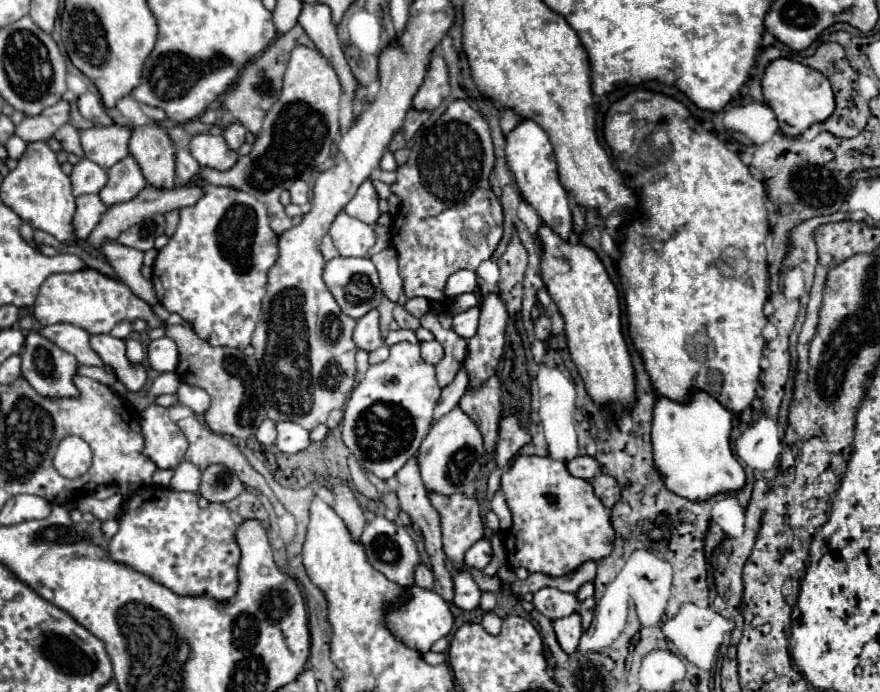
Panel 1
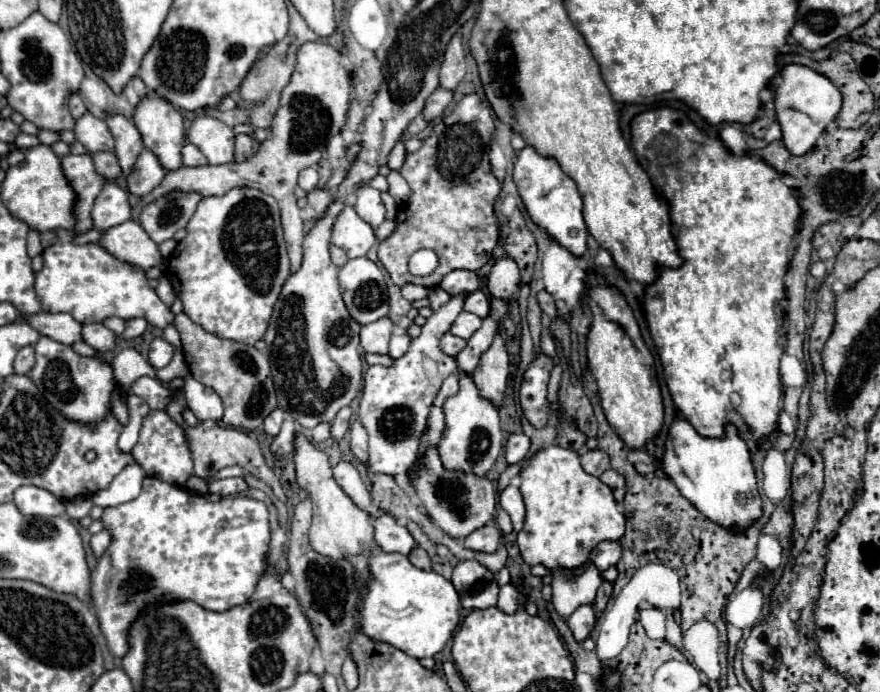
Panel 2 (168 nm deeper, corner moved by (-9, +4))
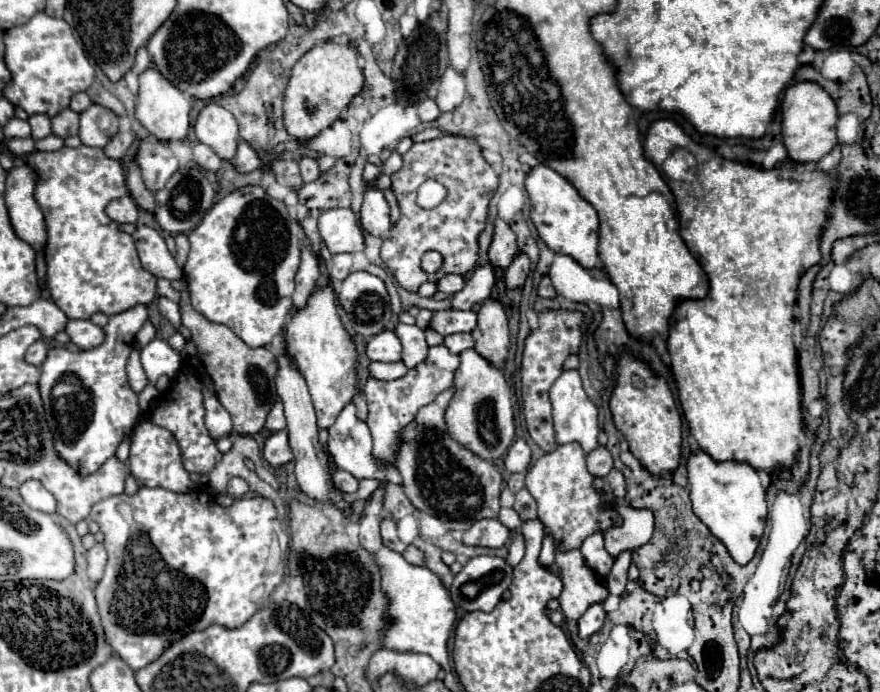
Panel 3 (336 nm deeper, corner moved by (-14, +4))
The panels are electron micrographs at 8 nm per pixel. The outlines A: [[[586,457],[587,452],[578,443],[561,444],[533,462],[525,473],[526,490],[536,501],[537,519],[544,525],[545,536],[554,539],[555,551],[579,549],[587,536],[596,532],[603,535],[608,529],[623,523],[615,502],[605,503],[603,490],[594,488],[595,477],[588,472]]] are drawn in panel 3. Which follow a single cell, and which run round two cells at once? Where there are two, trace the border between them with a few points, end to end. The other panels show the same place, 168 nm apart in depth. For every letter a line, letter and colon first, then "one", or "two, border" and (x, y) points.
A: one

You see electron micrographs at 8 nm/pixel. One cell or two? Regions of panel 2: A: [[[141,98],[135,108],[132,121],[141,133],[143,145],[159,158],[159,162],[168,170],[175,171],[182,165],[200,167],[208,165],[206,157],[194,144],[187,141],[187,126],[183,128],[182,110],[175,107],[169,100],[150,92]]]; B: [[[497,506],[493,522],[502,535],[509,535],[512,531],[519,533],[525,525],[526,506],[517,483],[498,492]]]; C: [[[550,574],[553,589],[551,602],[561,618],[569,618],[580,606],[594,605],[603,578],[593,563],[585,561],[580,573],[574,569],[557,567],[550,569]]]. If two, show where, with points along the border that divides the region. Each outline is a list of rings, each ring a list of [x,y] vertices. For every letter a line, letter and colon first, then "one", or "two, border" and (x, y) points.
A: two, border (186, 140), (180, 149), (182, 164)
B: two, border (498, 508), (501, 508), (508, 515), (513, 530)
C: one

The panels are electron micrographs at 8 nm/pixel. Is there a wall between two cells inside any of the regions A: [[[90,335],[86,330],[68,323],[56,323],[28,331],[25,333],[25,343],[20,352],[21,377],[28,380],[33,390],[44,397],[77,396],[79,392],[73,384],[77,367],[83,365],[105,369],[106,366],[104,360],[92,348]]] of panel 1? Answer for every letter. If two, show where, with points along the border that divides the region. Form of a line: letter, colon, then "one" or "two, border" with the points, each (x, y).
A: two, border (39, 328), (38, 330), (45, 337), (65, 351), (68, 351), (75, 358), (78, 365)

